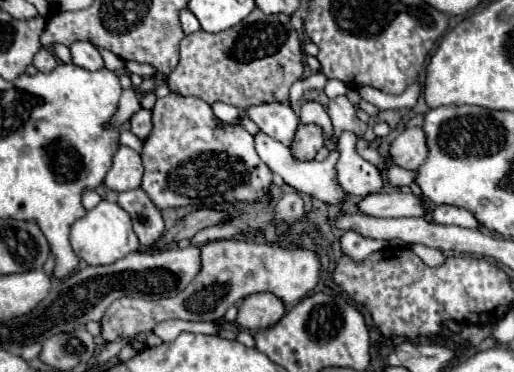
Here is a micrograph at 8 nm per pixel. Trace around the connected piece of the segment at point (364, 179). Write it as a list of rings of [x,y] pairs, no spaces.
[[[344,133],[340,135],[340,139],[342,139],[338,141],[340,159],[336,163],[340,185],[350,195],[356,195],[356,197],[366,197],[366,195],[382,191],[386,183],[384,175],[374,165],[362,161],[362,157],[356,153],[354,149],[354,143],[358,141],[356,135]]]

